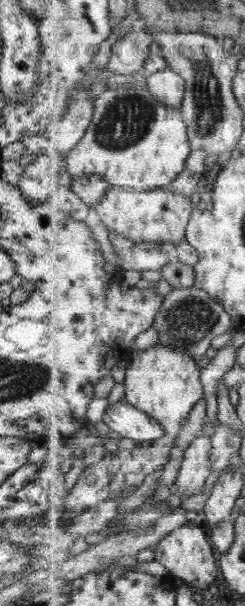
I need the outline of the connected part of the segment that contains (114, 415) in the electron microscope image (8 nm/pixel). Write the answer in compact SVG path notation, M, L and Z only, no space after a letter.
M129 403L109 404L104 413L104 423L119 436L146 444L165 437L161 421Z

